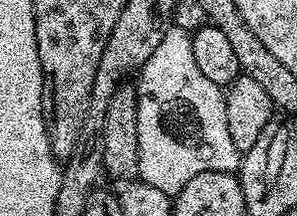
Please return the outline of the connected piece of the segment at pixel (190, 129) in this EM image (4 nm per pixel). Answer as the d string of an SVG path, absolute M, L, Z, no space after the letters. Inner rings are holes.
M171 25L163 32L161 45L153 49L153 57L139 68L135 89L135 136L139 158L138 178L168 193L177 193L193 177L206 171L234 172L241 162L241 153L229 137L229 125L225 122L225 91L218 87L193 61L191 35Z

